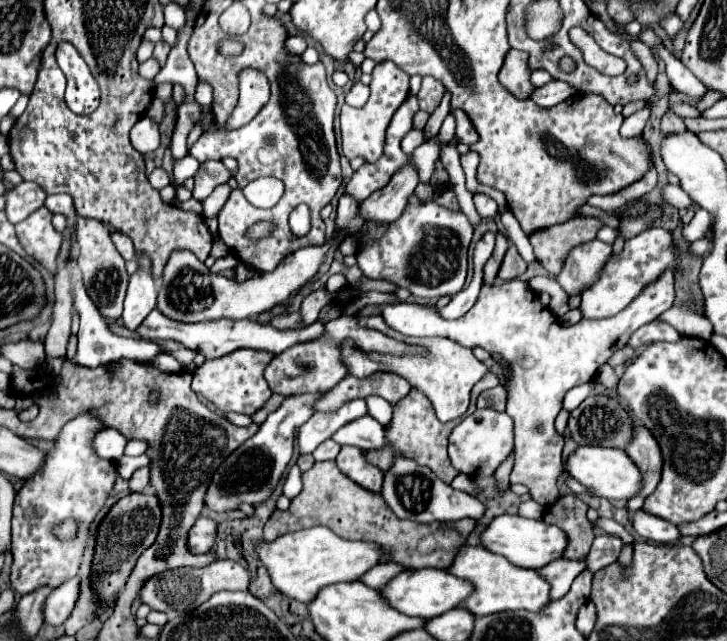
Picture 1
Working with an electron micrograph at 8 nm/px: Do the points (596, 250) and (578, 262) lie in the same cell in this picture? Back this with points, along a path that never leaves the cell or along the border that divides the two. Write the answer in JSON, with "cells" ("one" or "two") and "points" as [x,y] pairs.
{"cells":"one","points":[[588,261]]}

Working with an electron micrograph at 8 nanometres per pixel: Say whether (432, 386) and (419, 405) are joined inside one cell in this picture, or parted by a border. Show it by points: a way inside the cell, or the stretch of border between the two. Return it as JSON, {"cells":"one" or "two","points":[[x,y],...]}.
{"cells":"two","points":[[411,389],[419,390],[431,401],[436,417],[441,422],[460,419]]}

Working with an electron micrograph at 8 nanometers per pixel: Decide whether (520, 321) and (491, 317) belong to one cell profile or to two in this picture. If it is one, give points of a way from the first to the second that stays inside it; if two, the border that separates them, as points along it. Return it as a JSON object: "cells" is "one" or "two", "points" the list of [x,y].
{"cells":"one","points":[[505,318]]}

